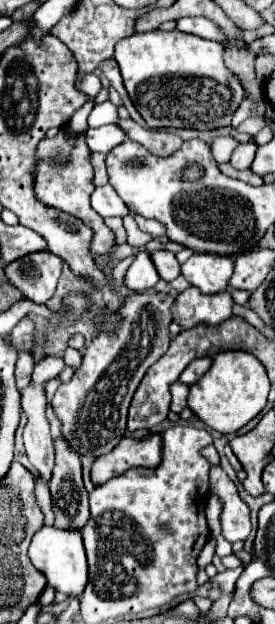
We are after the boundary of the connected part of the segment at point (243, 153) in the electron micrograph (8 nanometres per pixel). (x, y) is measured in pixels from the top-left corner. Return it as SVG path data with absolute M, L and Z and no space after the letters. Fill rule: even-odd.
M241 142L231 154L231 166L237 168L237 170L249 168L253 158L255 158L255 150L257 150L255 142Z

